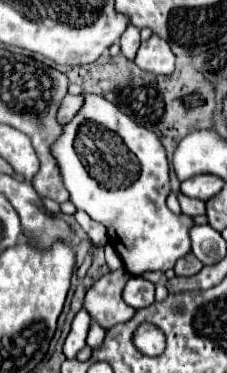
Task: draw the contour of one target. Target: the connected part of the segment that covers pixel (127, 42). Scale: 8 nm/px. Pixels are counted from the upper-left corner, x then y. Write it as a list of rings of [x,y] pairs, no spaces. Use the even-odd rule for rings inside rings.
[[[129,25],[121,35],[121,53],[127,59],[133,59],[137,49],[139,49],[139,29],[135,25]]]

